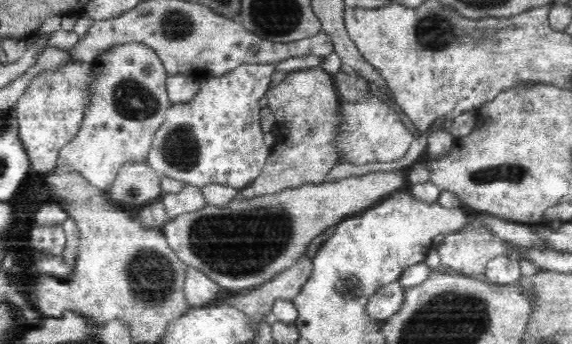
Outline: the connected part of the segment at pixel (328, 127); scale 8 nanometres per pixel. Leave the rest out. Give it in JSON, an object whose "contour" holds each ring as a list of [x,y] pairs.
{"contour":[[[320,67],[289,72],[279,85],[268,88],[265,96],[267,106],[275,117],[277,143],[271,147],[257,179],[239,189],[240,197],[245,201],[277,195],[305,184],[323,183],[336,157],[334,137],[338,126],[335,115],[338,91],[331,75]]]}

